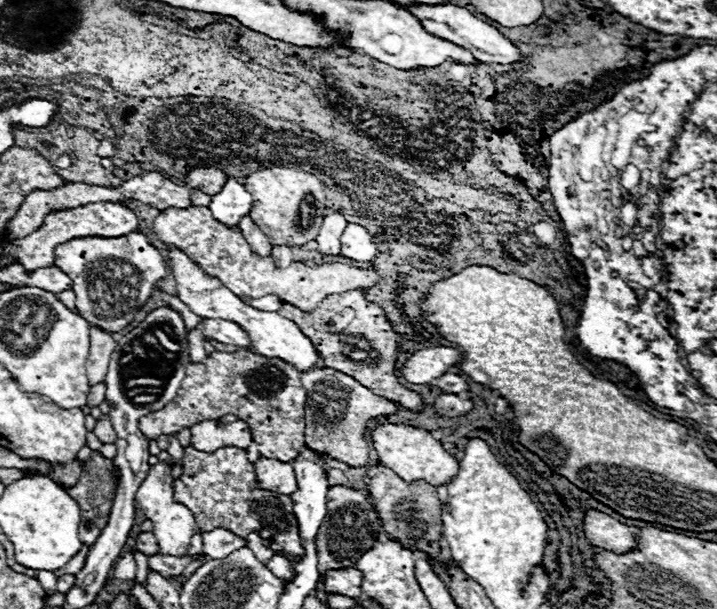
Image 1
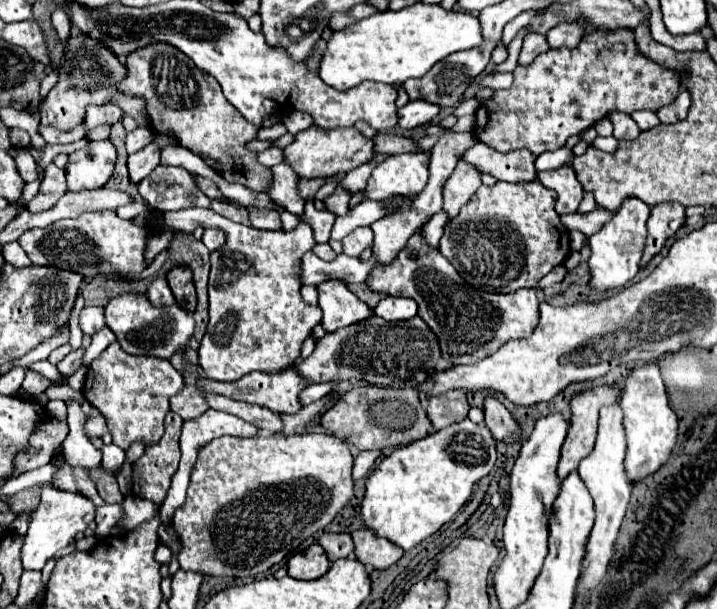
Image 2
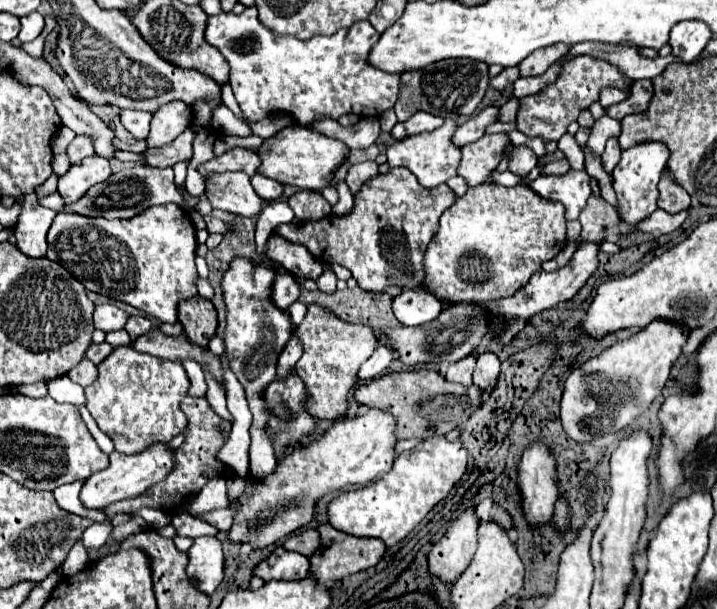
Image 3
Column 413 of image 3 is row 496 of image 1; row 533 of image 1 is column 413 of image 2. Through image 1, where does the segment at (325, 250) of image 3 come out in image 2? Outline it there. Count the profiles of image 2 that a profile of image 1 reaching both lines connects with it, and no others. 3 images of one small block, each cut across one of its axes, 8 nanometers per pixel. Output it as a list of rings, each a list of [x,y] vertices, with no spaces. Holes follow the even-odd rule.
[[[424,228],[410,238],[406,250],[390,264],[378,264],[370,272],[366,286],[374,292],[408,296],[418,302],[418,314],[440,340],[442,356],[452,364],[474,364],[494,354],[502,344],[514,338],[528,338],[538,324],[540,288],[522,288],[514,294],[486,294],[472,290],[454,270],[454,266],[424,240]],[[412,252],[418,252],[412,256]]]

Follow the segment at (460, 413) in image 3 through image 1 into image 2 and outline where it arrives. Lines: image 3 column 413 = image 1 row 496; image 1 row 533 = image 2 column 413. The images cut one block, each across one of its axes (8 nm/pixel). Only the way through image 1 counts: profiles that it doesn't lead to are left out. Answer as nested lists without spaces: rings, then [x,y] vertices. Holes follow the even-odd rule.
[[[362,386],[348,390],[322,416],[320,424],[328,428],[328,432],[346,438],[358,450],[384,450],[386,446],[406,446],[414,440],[426,438],[432,432],[432,422],[420,404],[418,388],[394,386]]]

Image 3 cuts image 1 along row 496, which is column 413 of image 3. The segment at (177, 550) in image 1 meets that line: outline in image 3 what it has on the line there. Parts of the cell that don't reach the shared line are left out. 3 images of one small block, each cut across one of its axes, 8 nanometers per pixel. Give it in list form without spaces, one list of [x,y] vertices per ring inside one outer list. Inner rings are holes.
[[[446,120],[444,126],[436,128],[434,132],[422,132],[422,134],[416,134],[416,136],[408,136],[400,142],[394,142],[386,150],[388,166],[408,168],[424,188],[434,188],[434,186],[446,182],[448,178],[452,178],[456,174],[458,158],[460,158],[460,150],[450,142],[450,134],[454,134],[454,130],[456,130],[456,122]]]

